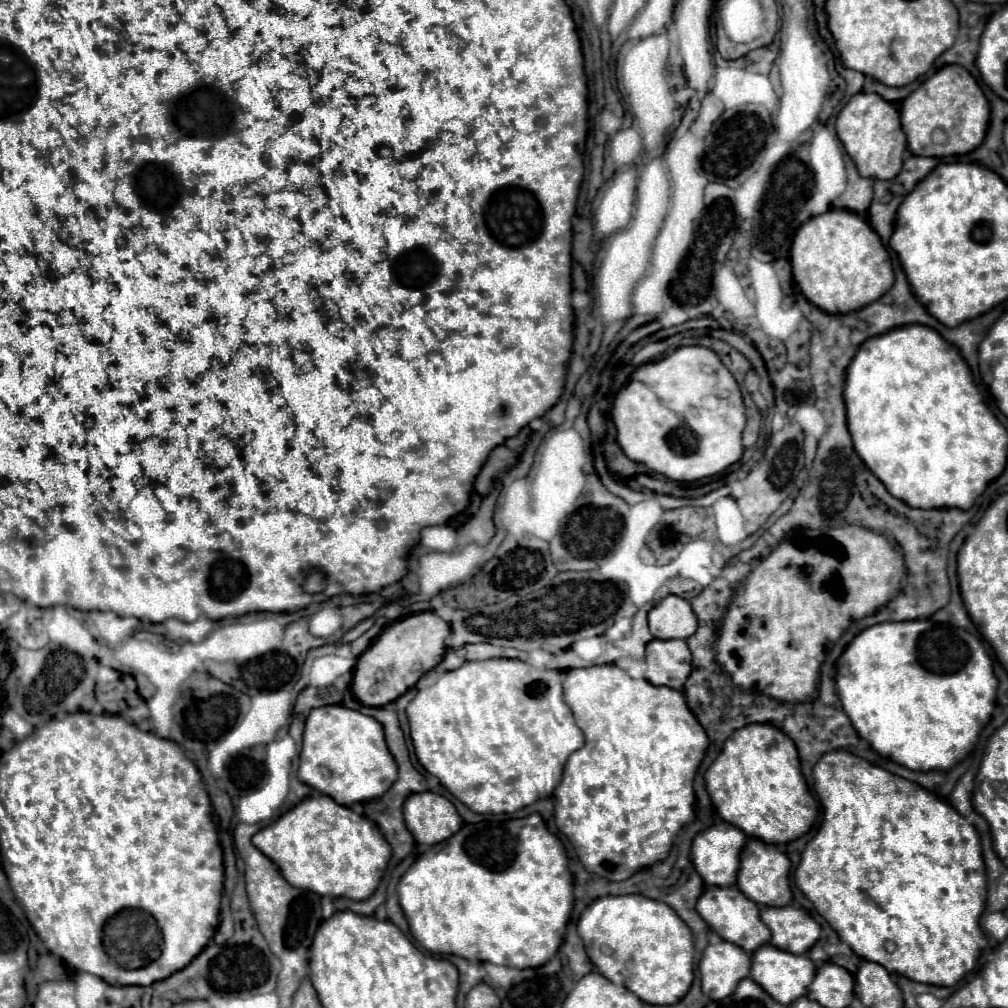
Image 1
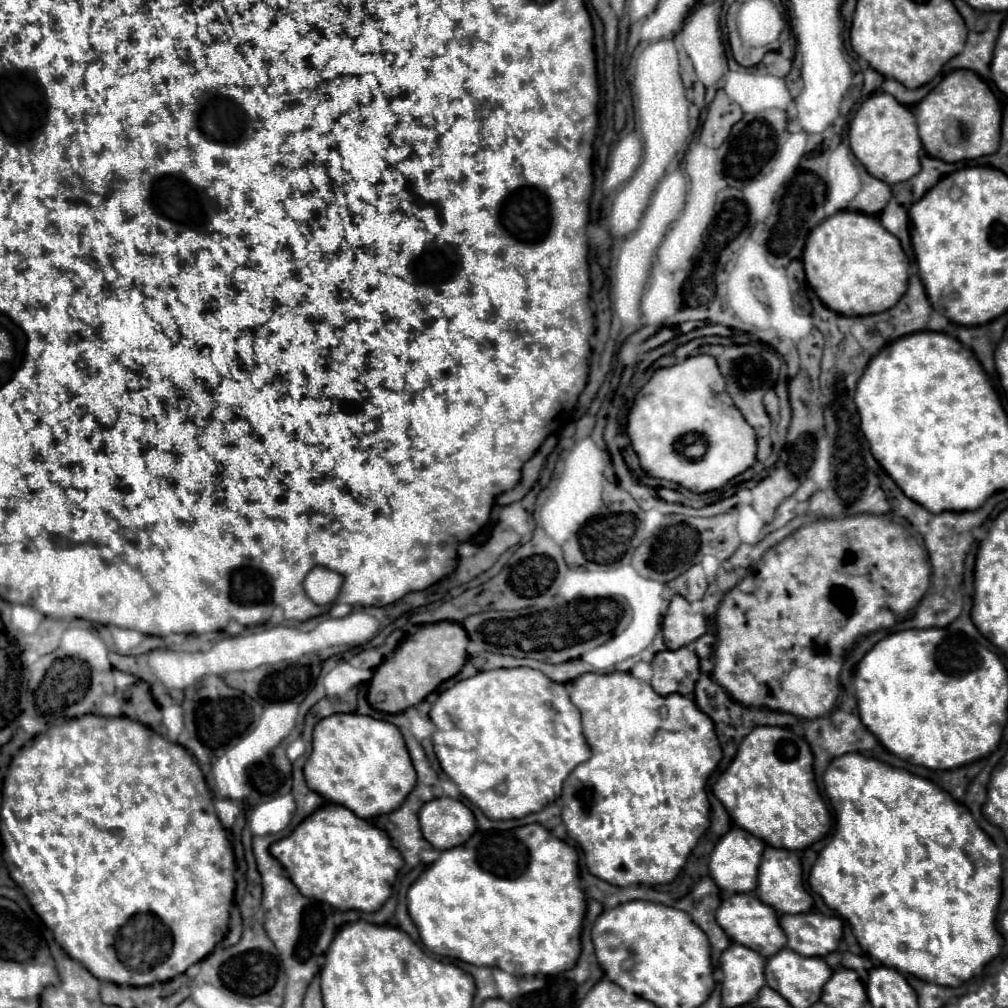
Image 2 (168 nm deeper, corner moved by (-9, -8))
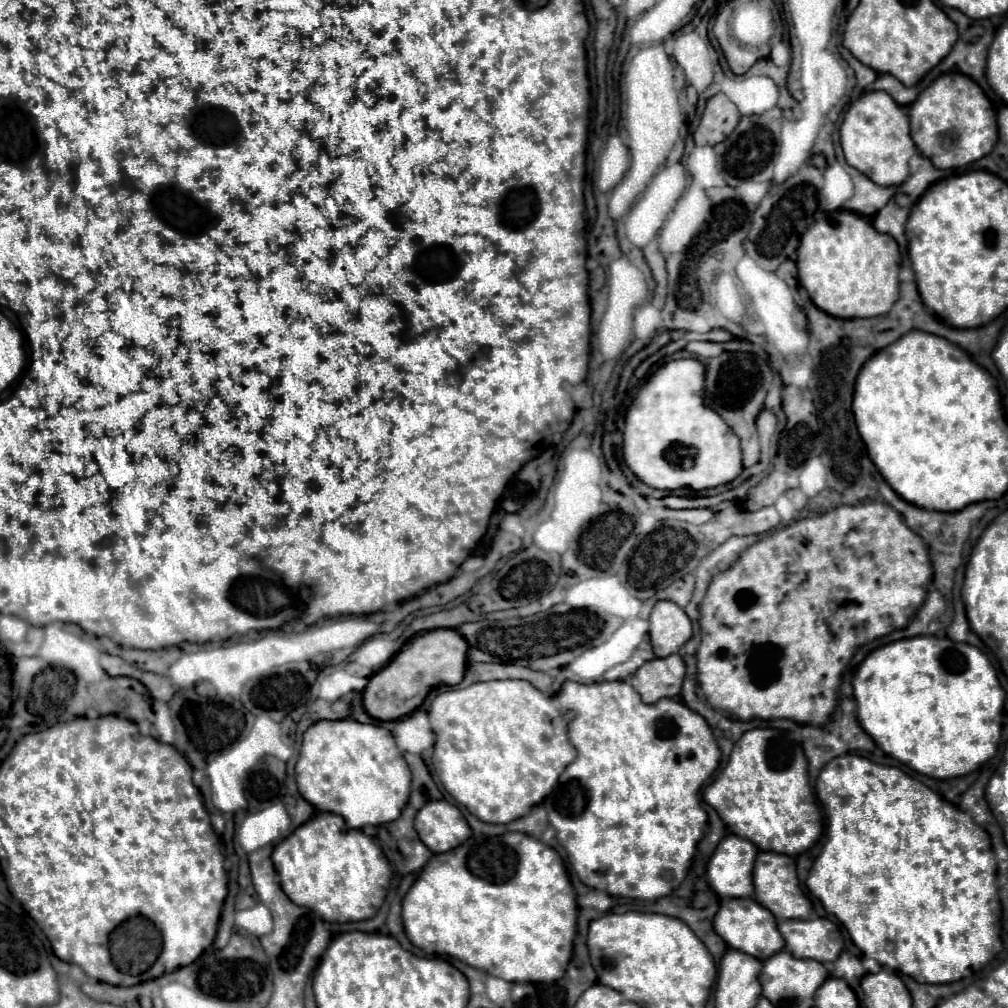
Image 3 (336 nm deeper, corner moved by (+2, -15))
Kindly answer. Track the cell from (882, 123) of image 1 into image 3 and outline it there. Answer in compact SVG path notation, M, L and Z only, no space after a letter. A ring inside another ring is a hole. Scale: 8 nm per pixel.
M866 92L848 108L840 126L840 144L846 162L880 186L902 184L908 178L908 160L916 154L908 116L886 92Z

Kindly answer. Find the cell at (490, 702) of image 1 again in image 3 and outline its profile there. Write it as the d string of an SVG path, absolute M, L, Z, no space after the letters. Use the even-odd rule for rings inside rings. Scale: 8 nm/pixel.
M492 680L476 682L464 690L446 690L432 700L428 718L435 733L432 762L444 790L488 824L508 824L530 814L532 806L552 792L558 776L576 758L568 740L572 712L560 710L550 696L544 696L526 680Z

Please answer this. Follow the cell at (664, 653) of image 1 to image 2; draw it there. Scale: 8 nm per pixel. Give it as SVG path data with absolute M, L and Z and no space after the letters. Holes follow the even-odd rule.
M681 647L677 651L661 651L651 661L653 679L651 687L659 695L681 693L685 697L693 695L695 681L699 679L699 659L693 649Z

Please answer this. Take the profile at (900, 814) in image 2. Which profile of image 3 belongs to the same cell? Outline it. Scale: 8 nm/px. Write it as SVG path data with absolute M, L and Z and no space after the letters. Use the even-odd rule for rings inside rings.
M856 754L838 756L822 768L816 780L816 796L822 804L824 818L826 818L826 844L820 856L814 860L814 866L806 878L806 888L810 890L810 894L814 894L822 902L826 912L834 914L842 922L852 942L864 952L866 958L874 958L880 966L906 974L920 984L948 984L948 982L958 982L982 970L1002 950L1002 940L1000 940L1002 912L1000 912L1000 902L996 892L996 858L990 848L988 834L984 832L984 836L980 836L982 830L976 824L972 824L972 816L968 812L958 810L956 806L940 798L934 790L930 790L916 778L910 778L900 768L880 766Z

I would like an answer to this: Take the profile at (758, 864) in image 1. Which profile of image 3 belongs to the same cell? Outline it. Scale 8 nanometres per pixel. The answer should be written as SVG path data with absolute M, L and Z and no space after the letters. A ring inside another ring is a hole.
M760 852L754 864L754 900L762 904L766 910L770 910L778 920L788 920L788 918L800 918L806 920L810 918L812 904L804 896L804 892L798 886L798 876L796 876L796 862L792 856L786 854L776 854L776 852Z

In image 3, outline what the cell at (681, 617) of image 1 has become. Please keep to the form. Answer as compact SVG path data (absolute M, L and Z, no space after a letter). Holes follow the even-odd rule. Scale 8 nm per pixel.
M670 600L656 602L650 614L650 642L654 654L658 658L670 656L678 652L680 646L686 644L690 638L692 638L692 622L686 616L686 612Z

